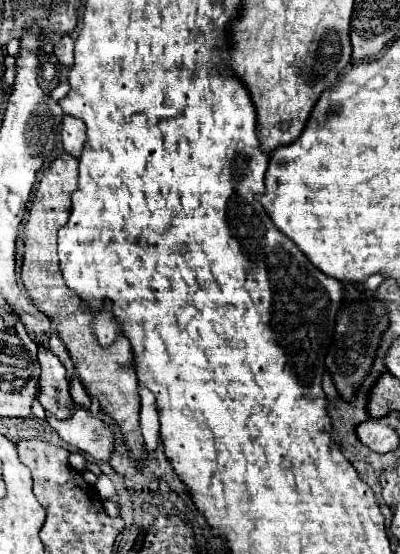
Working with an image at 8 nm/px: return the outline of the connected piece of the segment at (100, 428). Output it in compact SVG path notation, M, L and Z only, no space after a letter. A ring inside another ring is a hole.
M74 404L74 416L70 420L54 420L54 416L48 414L48 424L72 448L88 448L94 460L106 462L110 456L108 448L114 448L112 428L78 404Z

